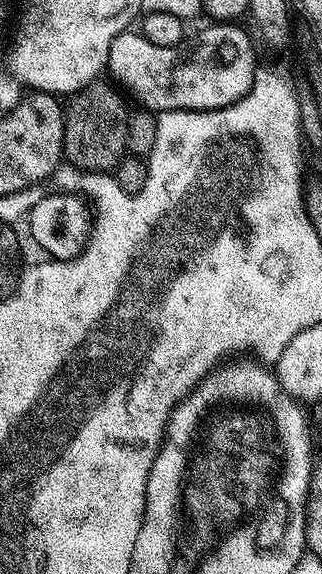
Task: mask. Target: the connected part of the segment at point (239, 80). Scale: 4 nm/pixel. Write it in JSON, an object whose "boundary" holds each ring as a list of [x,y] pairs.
{"boundary":[[[218,22],[209,26],[175,47],[155,46],[141,33],[124,31],[113,39],[107,71],[119,87],[133,90],[143,109],[155,114],[227,108],[250,92],[258,71],[256,52],[240,25]]]}

